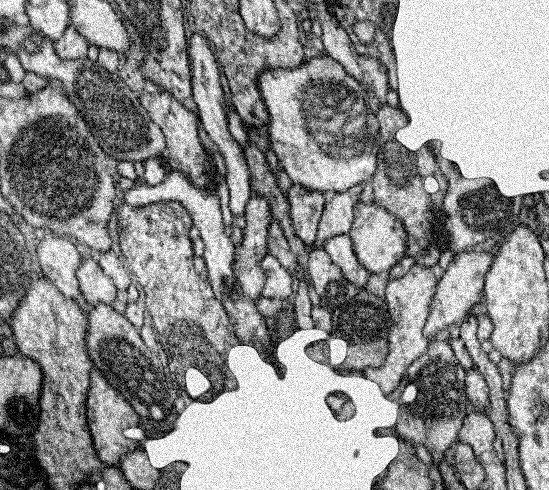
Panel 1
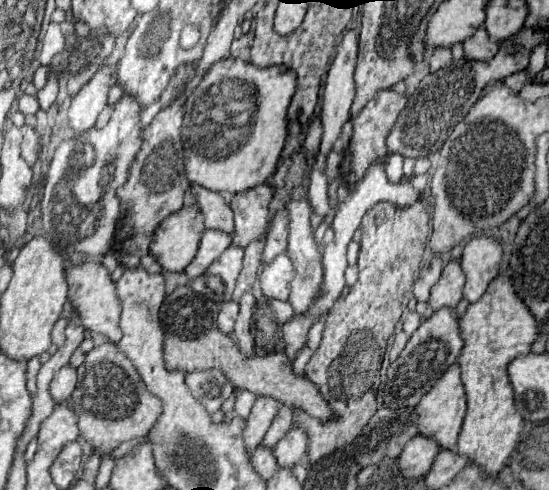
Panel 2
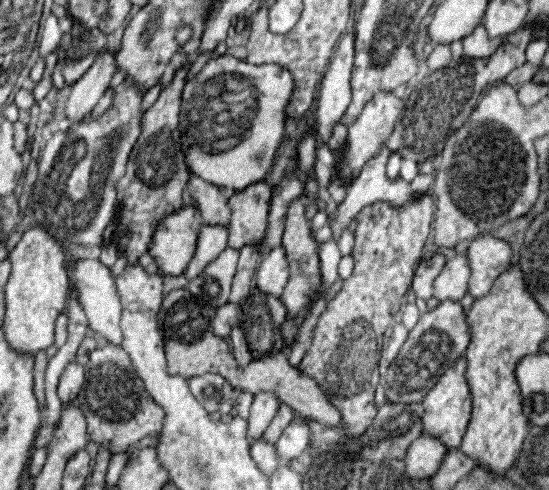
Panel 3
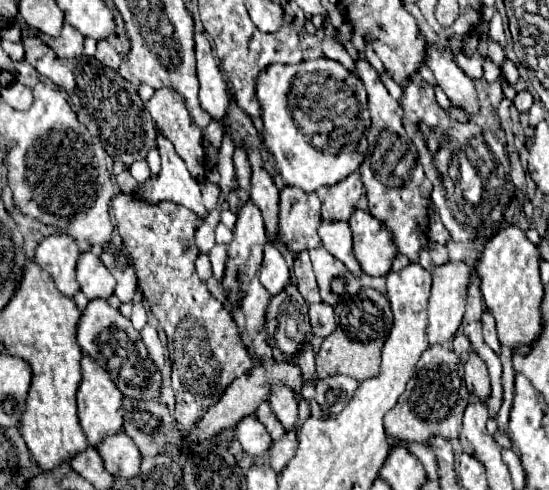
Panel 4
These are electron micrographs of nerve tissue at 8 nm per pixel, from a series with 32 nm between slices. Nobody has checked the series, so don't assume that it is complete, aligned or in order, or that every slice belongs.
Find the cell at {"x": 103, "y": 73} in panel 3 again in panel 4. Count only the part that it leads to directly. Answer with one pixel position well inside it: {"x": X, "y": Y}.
{"x": 460, "y": 90}

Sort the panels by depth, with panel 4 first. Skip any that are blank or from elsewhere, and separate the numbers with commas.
4, 3, 2, 1

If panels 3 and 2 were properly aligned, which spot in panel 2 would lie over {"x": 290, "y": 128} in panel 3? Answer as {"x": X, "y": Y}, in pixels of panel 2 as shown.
{"x": 294, "y": 130}

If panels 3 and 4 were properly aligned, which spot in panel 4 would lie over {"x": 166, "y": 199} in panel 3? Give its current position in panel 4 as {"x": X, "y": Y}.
{"x": 382, "y": 199}

